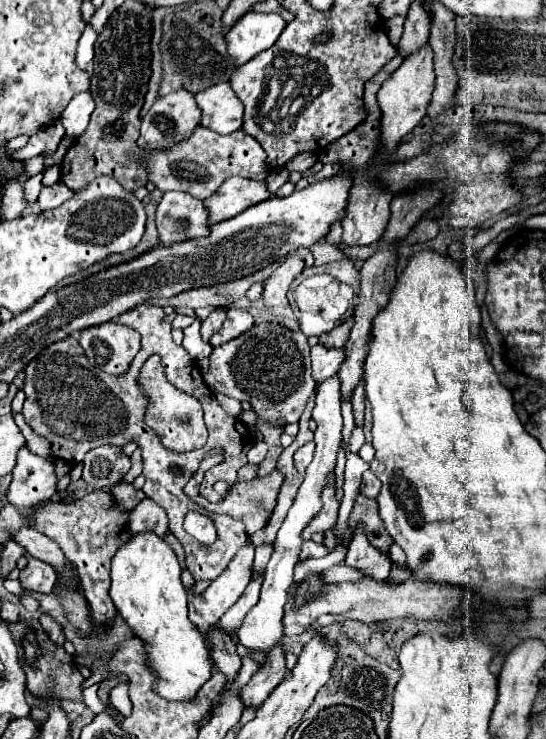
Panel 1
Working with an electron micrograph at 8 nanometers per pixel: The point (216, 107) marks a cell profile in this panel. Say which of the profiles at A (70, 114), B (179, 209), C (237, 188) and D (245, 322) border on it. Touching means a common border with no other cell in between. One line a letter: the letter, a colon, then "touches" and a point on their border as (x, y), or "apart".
A: apart
B: apart
C: apart
D: apart

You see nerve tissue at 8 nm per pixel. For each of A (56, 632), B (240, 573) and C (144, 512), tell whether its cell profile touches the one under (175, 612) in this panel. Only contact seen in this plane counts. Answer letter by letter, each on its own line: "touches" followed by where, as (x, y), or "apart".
A: apart
B: touches (191, 620)
C: touches (148, 531)

